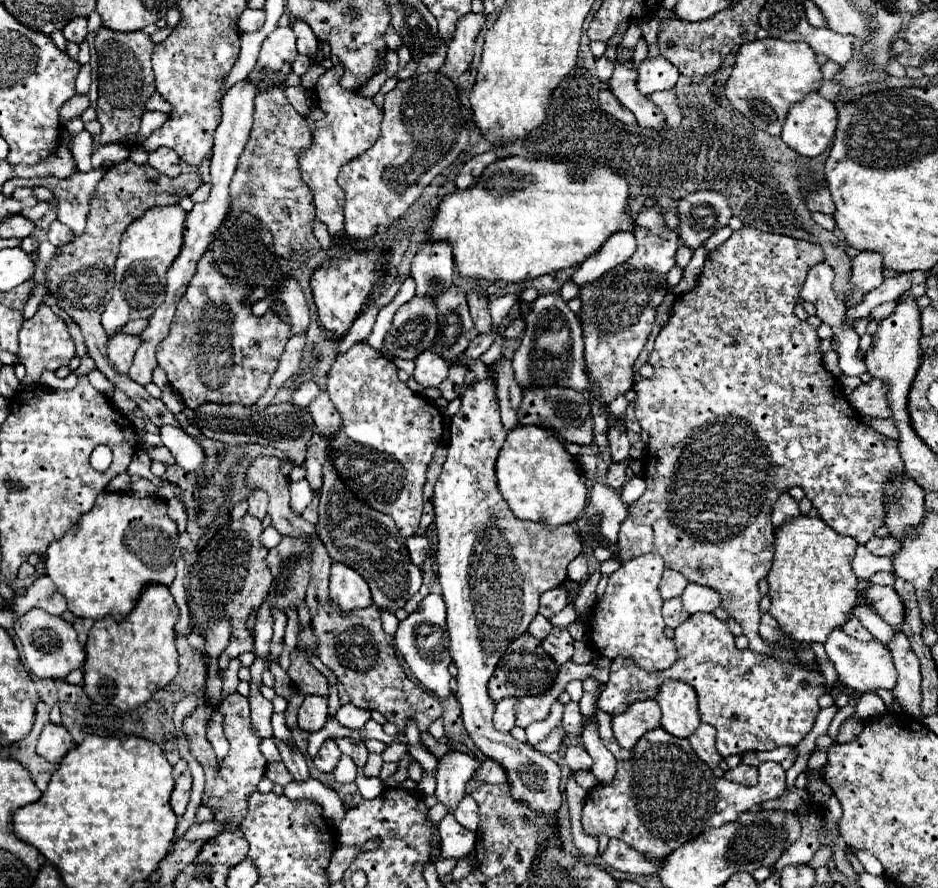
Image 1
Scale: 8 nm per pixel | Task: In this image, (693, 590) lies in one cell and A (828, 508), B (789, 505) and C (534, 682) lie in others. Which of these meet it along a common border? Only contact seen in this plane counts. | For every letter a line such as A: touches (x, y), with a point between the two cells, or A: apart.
A: touches (709, 587)
B: apart
C: apart

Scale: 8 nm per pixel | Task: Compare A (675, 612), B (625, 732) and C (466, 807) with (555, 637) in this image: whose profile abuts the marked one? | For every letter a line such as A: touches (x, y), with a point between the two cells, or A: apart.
A: apart
B: apart
C: apart

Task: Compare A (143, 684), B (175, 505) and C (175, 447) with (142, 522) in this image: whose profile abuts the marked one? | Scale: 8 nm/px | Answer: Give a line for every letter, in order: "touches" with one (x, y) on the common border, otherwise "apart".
A: touches (134, 604)
B: touches (170, 517)
C: apart

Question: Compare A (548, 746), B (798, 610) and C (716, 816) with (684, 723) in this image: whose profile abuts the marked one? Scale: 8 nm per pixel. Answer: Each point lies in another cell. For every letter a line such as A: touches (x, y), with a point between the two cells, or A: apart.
A: apart
B: apart
C: touches (672, 734)

